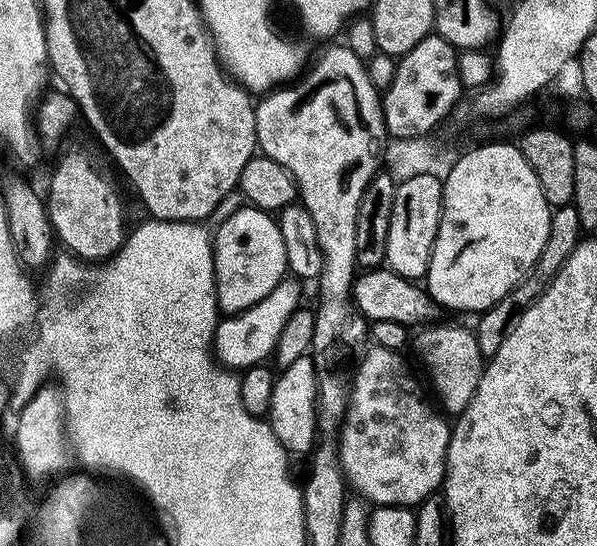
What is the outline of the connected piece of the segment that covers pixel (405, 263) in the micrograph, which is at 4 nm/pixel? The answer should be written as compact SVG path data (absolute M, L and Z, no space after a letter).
M426 175L401 182L396 189L385 257L387 270L420 281L427 276L440 222L444 216L444 185L438 177Z

